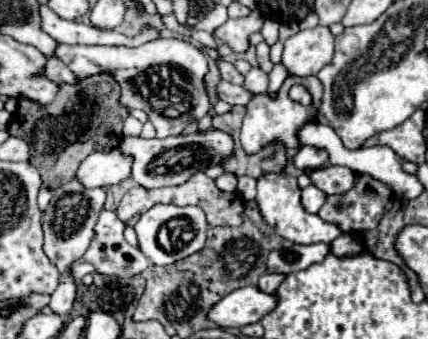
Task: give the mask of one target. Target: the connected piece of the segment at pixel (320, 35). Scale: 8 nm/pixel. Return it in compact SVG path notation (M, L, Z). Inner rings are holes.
M312 27L300 31L284 41L282 65L290 75L308 77L316 75L324 65L330 63L334 53L334 35L328 27Z

